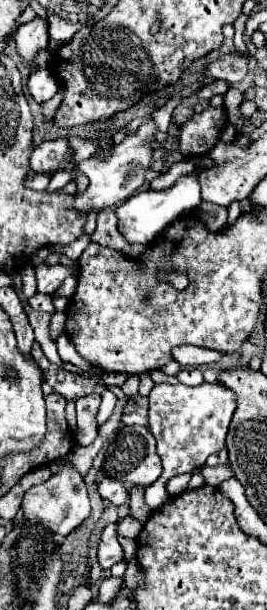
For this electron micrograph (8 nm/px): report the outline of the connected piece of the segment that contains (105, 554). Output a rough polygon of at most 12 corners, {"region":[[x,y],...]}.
{"region":[[117,524],[103,530],[99,564],[109,570],[123,560]]}

